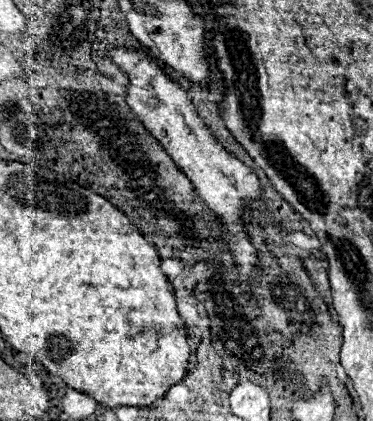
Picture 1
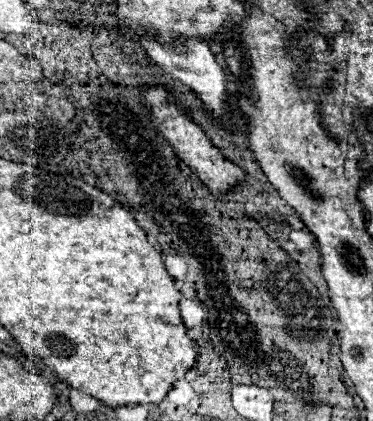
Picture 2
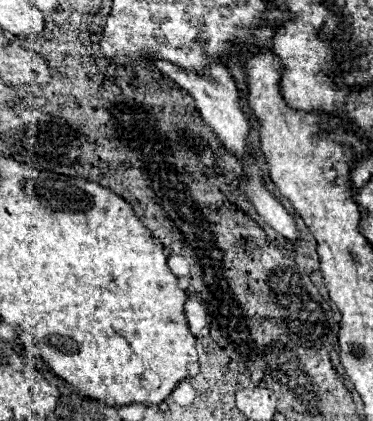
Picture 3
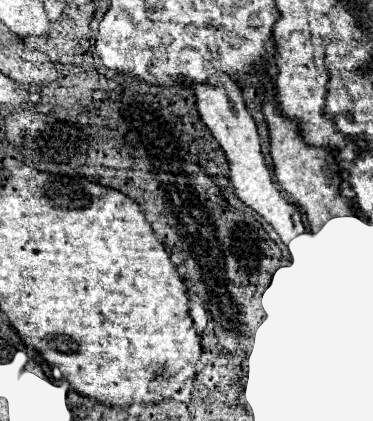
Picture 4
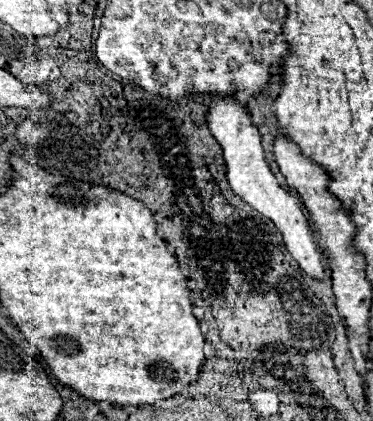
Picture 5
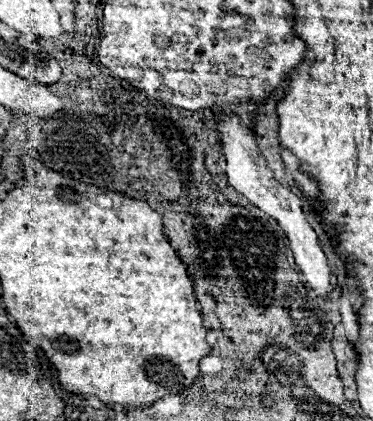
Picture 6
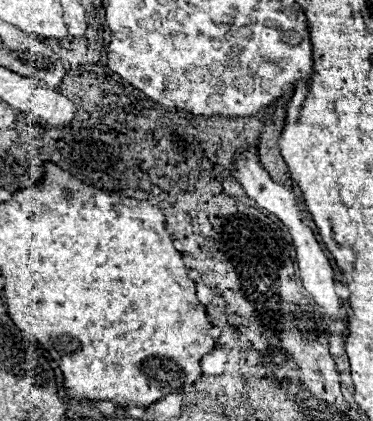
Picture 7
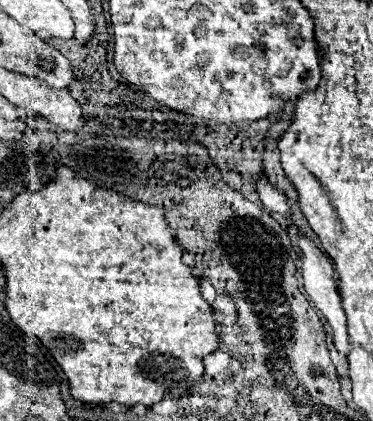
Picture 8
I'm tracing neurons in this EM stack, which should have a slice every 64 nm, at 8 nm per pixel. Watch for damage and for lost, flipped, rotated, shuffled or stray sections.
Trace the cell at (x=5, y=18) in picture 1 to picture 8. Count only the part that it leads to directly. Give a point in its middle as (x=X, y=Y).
(x=30, y=0)

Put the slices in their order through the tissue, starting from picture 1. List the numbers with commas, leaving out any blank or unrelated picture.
1, 2, 3, 4, 5, 6, 7, 8

